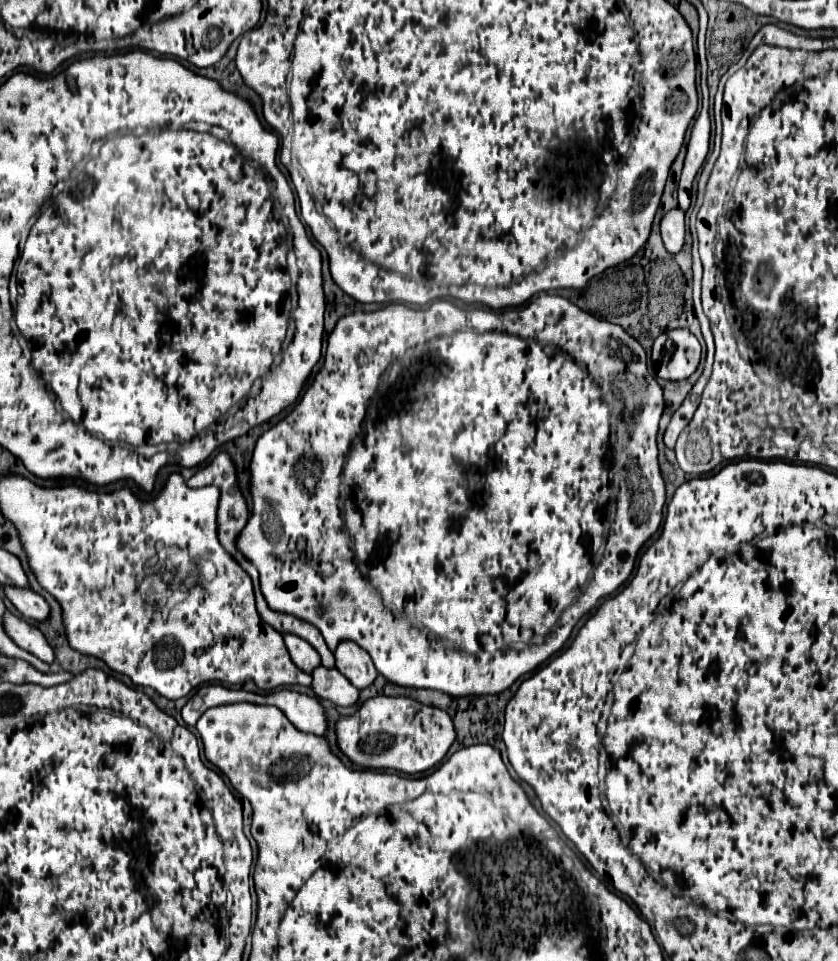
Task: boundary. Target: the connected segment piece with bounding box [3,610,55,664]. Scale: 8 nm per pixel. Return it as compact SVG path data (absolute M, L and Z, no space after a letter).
M9 610L3 614L3 628L7 632L7 636L23 650L31 652L33 656L37 656L39 660L51 664L55 654L53 648L49 646L49 642L45 640L45 636L39 632L37 626L29 624L27 620L23 620L21 616L13 616Z

